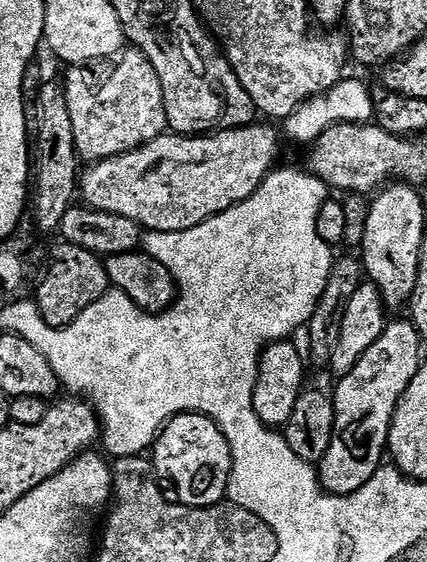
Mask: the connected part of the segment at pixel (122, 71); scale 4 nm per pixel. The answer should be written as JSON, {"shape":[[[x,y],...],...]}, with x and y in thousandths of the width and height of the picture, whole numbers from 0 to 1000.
{"shape":[[[316,89],[293,91],[272,110],[272,123],[218,164],[206,164],[199,171],[169,167],[159,173],[164,217],[173,217],[173,260],[178,276],[190,286],[255,285],[269,278],[311,270],[335,256],[351,254],[361,246],[386,240],[393,228],[379,146],[370,146],[370,132],[361,132],[361,117],[351,117],[347,105]]]}

